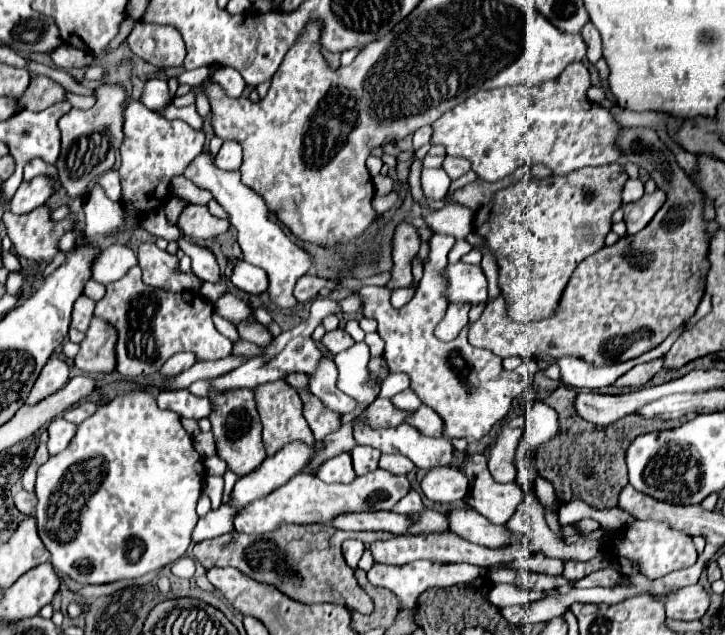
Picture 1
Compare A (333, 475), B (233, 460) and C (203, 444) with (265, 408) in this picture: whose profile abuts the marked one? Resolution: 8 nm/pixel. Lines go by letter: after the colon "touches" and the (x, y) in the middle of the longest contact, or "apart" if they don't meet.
A: apart
B: touches (260, 421)
C: apart

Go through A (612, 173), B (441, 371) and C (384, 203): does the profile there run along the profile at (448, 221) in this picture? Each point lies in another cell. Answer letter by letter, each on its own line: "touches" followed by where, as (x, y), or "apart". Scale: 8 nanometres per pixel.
A: touches (474, 220)
B: touches (445, 234)
C: apart

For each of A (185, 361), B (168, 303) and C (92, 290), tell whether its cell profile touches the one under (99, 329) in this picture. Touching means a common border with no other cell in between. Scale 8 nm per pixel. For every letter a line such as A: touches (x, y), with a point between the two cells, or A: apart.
A: apart
B: touches (116, 337)
C: apart

